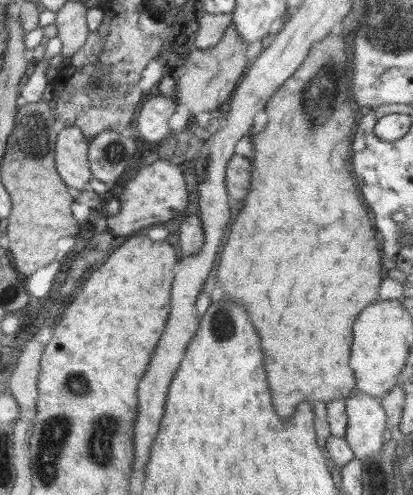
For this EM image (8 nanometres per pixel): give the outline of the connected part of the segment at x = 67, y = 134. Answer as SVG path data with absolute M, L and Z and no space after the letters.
M66 126L59 133L55 140L55 167L61 179L76 190L90 190L90 178L93 177L89 160L87 157L89 151L88 140L83 132L74 126Z

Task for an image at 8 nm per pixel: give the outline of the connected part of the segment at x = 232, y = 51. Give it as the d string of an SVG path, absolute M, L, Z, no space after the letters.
M230 23L230 26L225 30L224 36L216 46L209 49L194 48L192 50L191 54L184 62L184 68L180 70L178 79L175 80L176 86L178 86L176 101L191 120L200 112L210 112L210 110L218 108L222 102L226 102L226 100L230 98L234 88L236 88L236 84L238 84L238 80L240 80L240 76L243 75L250 63L246 59L248 46L249 44L242 40L235 24Z

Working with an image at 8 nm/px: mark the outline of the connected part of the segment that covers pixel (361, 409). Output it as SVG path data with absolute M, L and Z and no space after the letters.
M362 391L345 399L347 414L346 442L356 458L370 456L382 448L386 413L378 398Z

